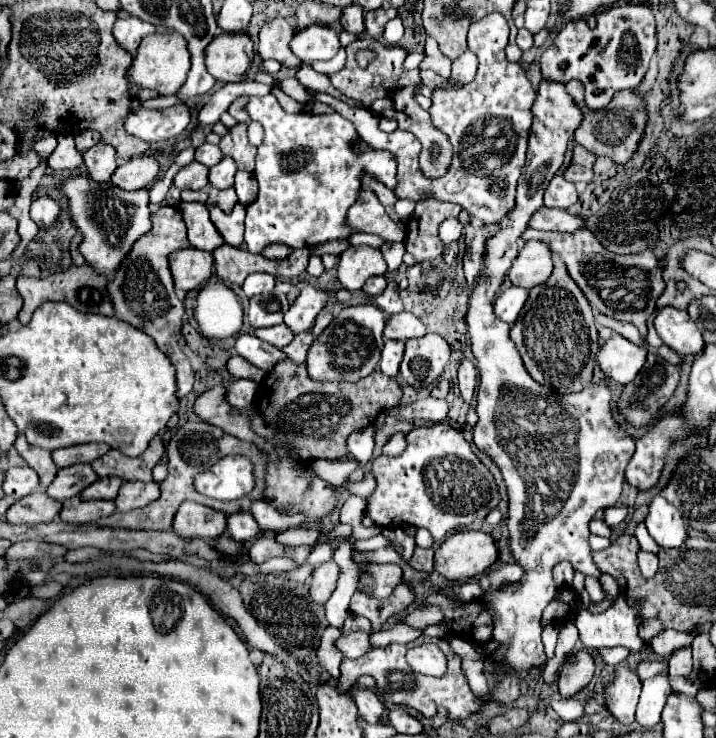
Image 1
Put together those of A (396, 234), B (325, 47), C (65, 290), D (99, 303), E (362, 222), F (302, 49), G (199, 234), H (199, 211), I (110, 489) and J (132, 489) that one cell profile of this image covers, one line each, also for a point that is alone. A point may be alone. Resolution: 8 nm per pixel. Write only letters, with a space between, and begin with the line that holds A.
A E
B F
C D
G H
I
J

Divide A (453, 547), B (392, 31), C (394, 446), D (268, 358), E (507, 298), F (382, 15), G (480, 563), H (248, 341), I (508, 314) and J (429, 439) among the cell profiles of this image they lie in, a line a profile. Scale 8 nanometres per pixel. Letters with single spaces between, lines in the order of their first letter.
A G
B
C
D H
E I
F
J

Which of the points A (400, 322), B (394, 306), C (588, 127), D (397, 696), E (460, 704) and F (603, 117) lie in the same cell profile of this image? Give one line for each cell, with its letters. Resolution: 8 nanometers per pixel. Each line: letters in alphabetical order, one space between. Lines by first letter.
A
B
C F
D E

